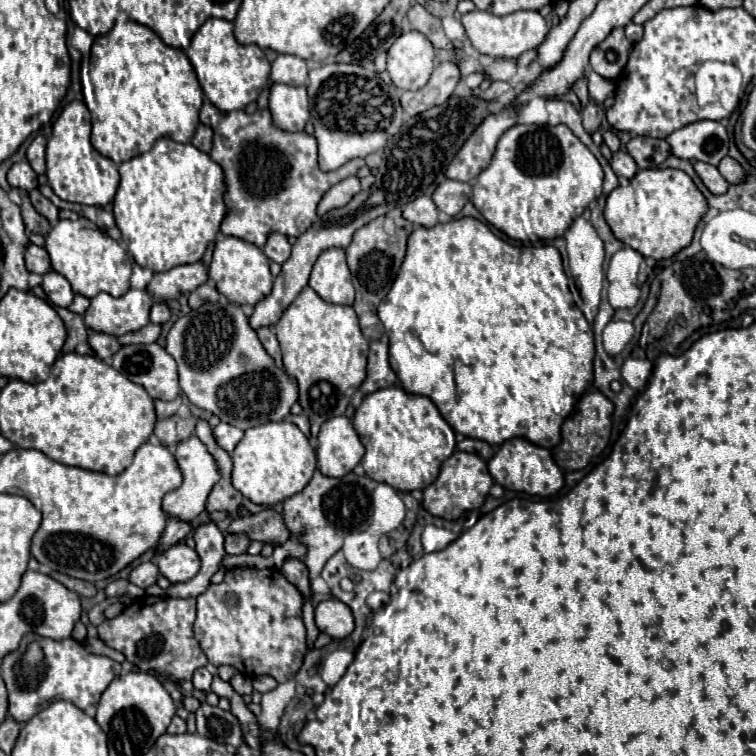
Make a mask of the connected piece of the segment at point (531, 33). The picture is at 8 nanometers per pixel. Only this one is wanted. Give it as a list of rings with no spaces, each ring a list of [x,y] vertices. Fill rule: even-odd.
[[[474,9],[462,17],[462,23],[466,27],[466,35],[468,35],[474,49],[478,49],[484,55],[502,57],[502,59],[516,59],[524,51],[536,49],[550,31],[546,19],[538,11],[516,11],[510,15],[498,17],[488,11]]]

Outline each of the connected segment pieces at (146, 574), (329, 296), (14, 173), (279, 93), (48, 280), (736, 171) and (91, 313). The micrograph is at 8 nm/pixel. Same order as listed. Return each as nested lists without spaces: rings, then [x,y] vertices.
[[[148,561],[148,563],[138,565],[138,567],[130,573],[130,581],[132,581],[134,585],[138,585],[138,587],[146,589],[146,587],[150,587],[150,585],[154,585],[154,583],[156,583],[158,575],[160,575],[160,571],[158,571],[156,563]]]
[[[330,247],[320,253],[310,273],[312,289],[328,303],[352,305],[354,303],[354,287],[350,279],[350,269],[346,265],[344,249]]]
[[[20,161],[20,163],[12,165],[12,169],[8,171],[8,183],[10,183],[10,187],[18,187],[24,191],[32,191],[38,187],[36,173],[28,161]]]
[[[274,83],[270,93],[270,113],[274,123],[286,131],[302,131],[310,119],[310,105],[306,87]]]
[[[48,271],[44,275],[44,283],[42,283],[46,295],[50,297],[50,301],[58,307],[70,307],[72,299],[74,299],[74,291],[68,283],[66,277],[62,277],[60,273],[56,271]]]
[[[724,157],[724,161],[720,161],[718,169],[720,169],[722,177],[724,177],[730,185],[738,185],[738,183],[744,183],[744,181],[746,181],[746,173],[744,173],[742,165],[740,165],[736,159],[732,159],[732,157]]]
[[[130,289],[118,299],[108,293],[98,293],[90,301],[84,323],[94,331],[120,337],[144,327],[150,321],[152,303],[152,295],[146,289]]]

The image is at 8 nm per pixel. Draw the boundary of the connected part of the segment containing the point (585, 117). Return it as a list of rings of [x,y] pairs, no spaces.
[[[590,101],[588,105],[584,105],[584,109],[582,109],[582,123],[584,123],[584,129],[590,135],[600,129],[602,119],[604,119],[604,111],[602,111],[602,107],[598,103]]]

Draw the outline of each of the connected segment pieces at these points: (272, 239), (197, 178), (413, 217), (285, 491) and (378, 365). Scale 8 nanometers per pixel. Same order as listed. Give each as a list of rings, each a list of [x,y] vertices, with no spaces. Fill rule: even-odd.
[[[270,233],[264,245],[264,253],[268,255],[268,259],[282,265],[290,257],[290,243],[282,233]]]
[[[162,137],[152,145],[148,153],[132,157],[118,165],[120,187],[112,201],[114,219],[122,233],[122,241],[130,257],[154,273],[168,271],[178,265],[196,263],[202,259],[208,243],[216,239],[220,223],[226,215],[224,205],[224,173],[218,163],[214,163],[206,153],[198,151],[192,143],[176,143],[168,137]]]
[[[418,197],[416,201],[410,201],[404,207],[404,217],[414,223],[414,225],[422,225],[422,227],[432,227],[438,223],[438,207],[434,205],[432,197]]]
[[[288,421],[258,425],[244,431],[242,441],[230,453],[234,461],[232,485],[258,505],[276,505],[300,493],[316,469],[316,453],[306,435]]]
[[[378,339],[370,343],[368,351],[368,365],[366,365],[366,379],[360,385],[364,395],[374,393],[376,389],[384,389],[396,383],[396,375],[388,363],[388,341]]]

